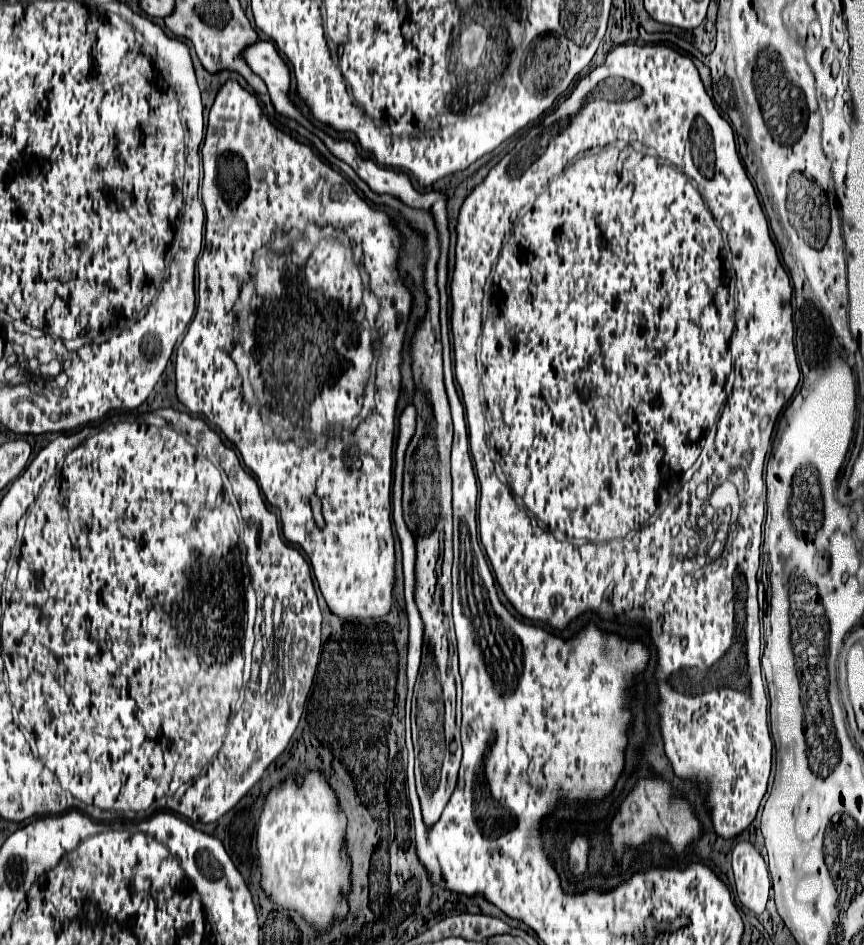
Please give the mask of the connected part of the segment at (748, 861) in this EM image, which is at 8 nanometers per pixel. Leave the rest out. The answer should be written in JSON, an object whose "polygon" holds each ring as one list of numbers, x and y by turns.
{"polygon":[[742,841,734,847,732,869,740,903,756,915,762,913,770,895,770,873,752,843]]}

